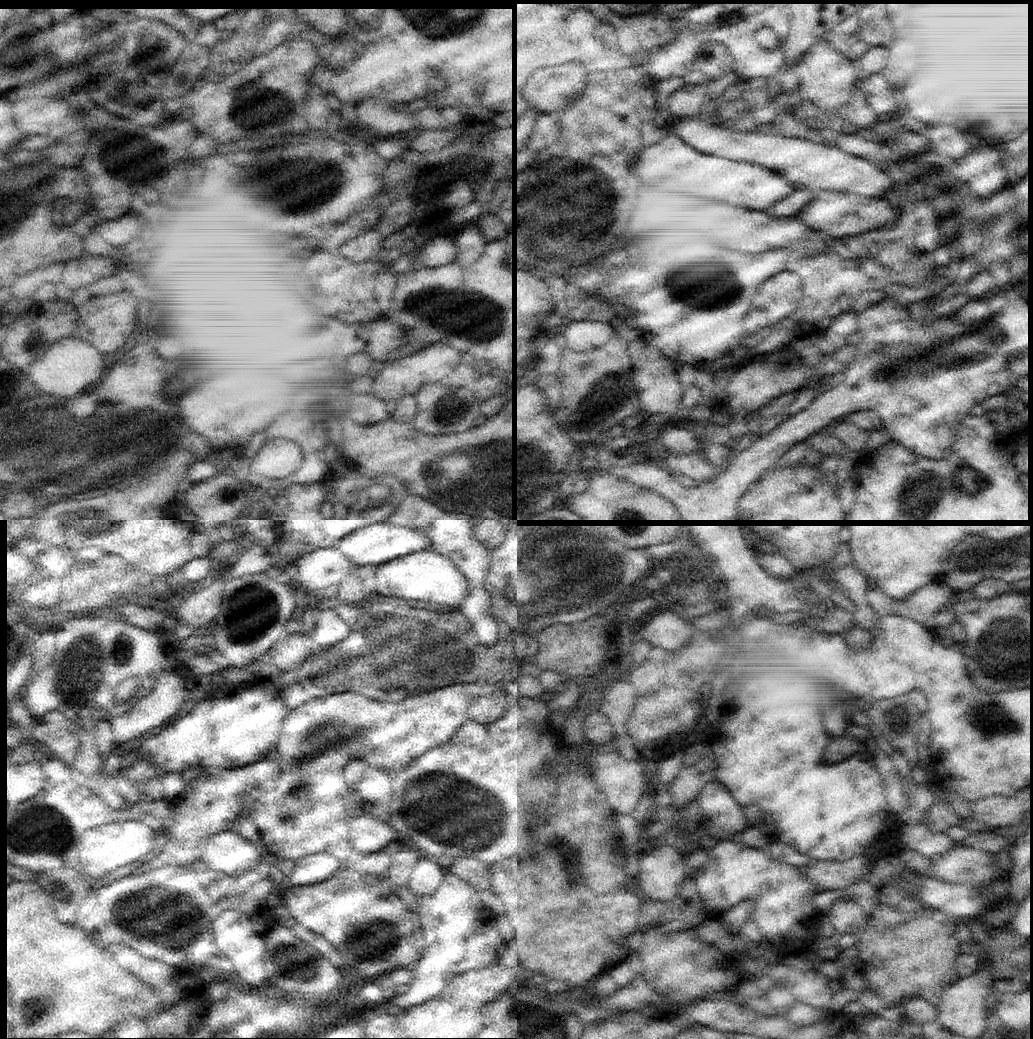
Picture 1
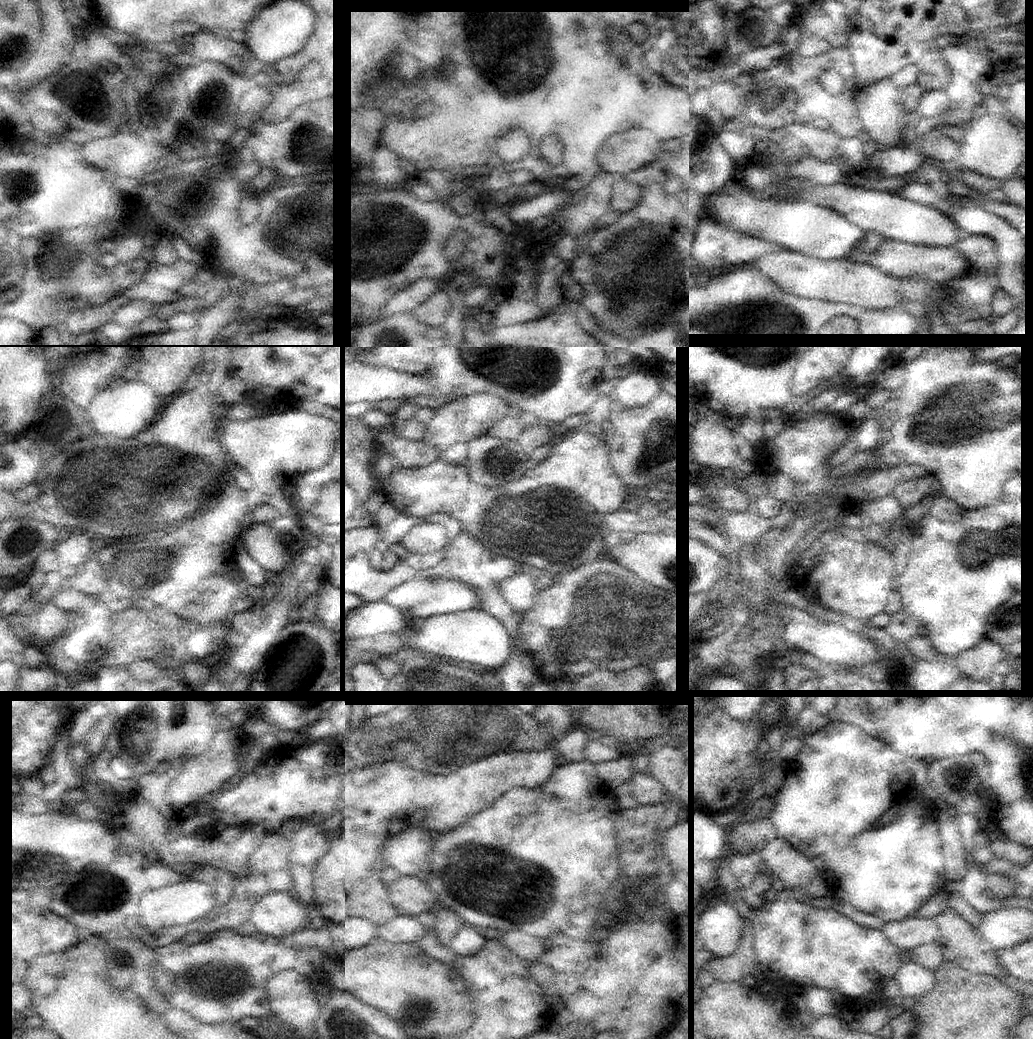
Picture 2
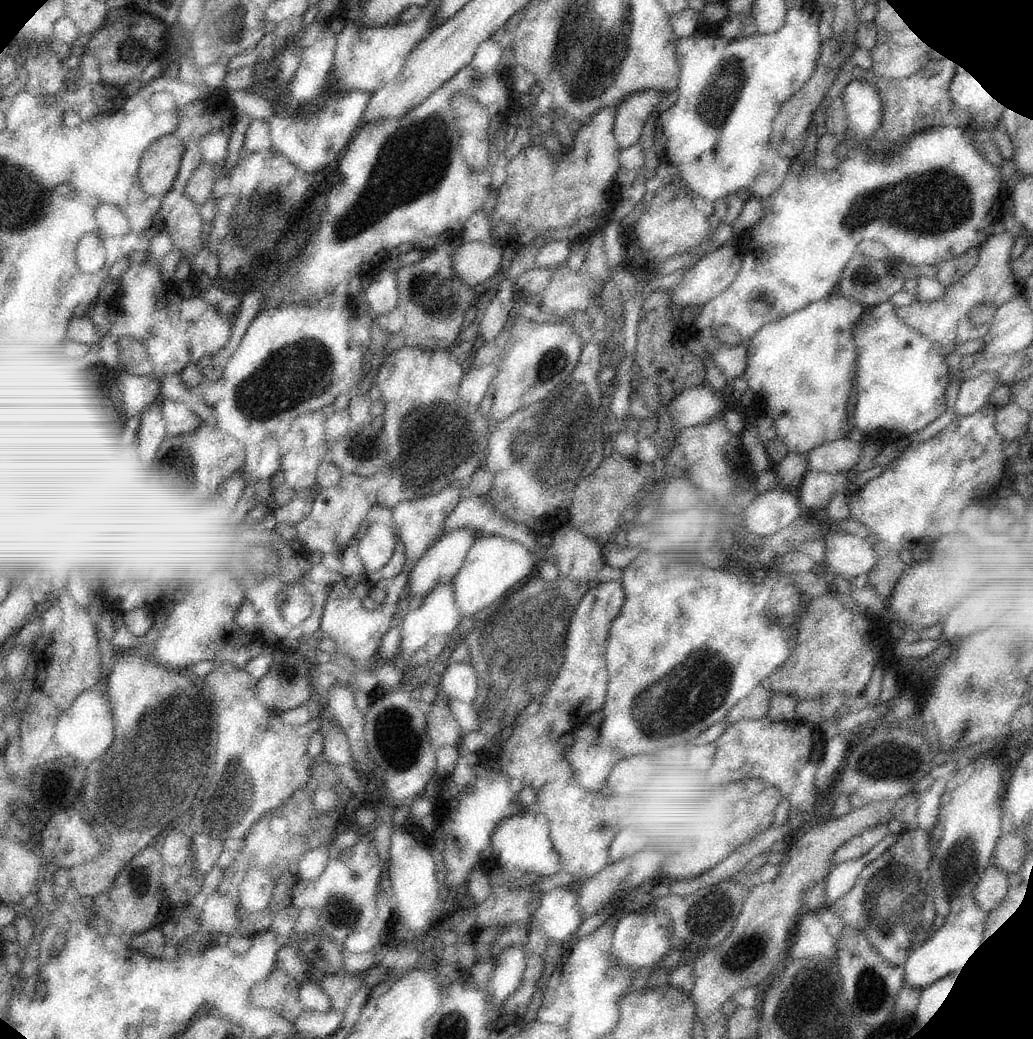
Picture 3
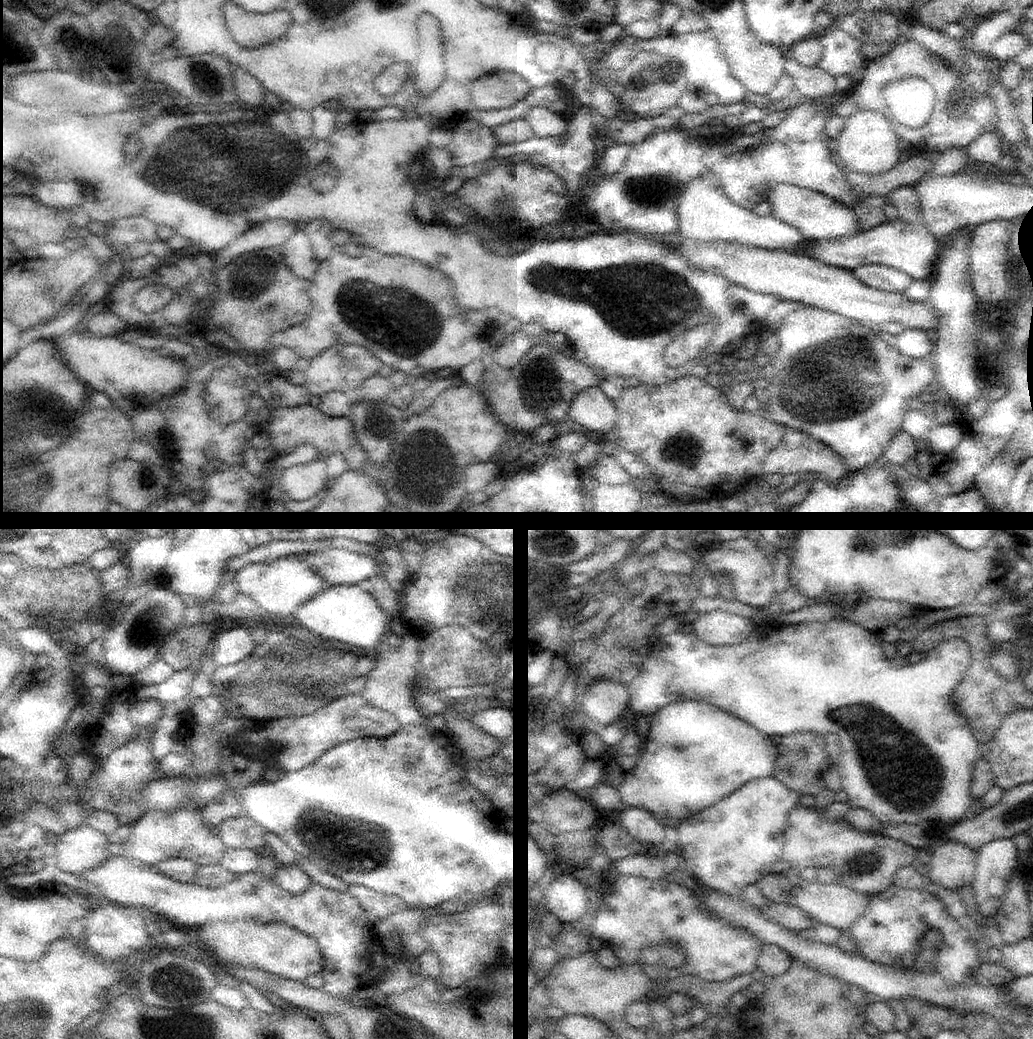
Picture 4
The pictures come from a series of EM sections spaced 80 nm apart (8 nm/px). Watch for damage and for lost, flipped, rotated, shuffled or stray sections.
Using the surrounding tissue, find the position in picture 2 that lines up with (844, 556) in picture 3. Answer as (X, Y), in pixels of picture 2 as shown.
(714, 925)

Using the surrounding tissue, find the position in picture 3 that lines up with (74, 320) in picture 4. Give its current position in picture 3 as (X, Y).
(113, 644)

